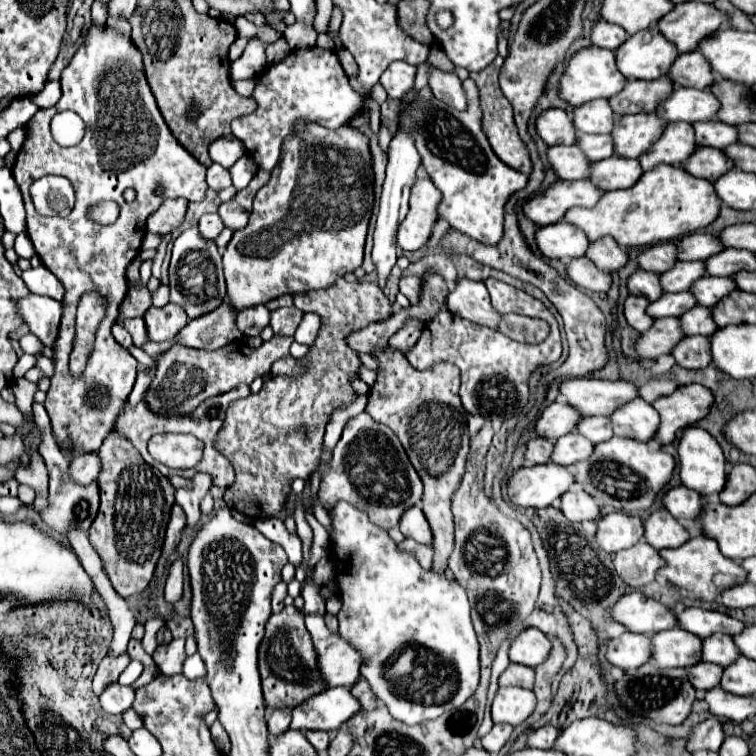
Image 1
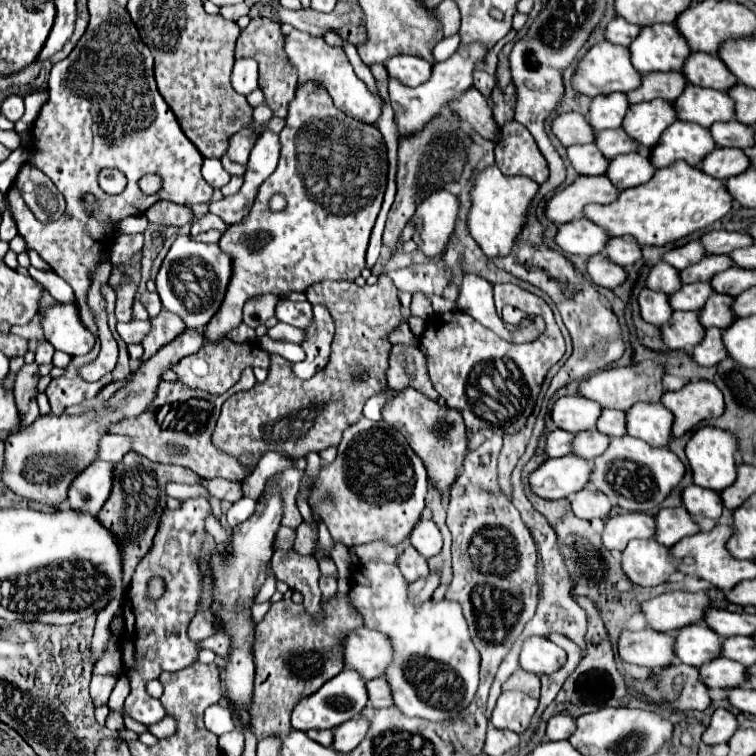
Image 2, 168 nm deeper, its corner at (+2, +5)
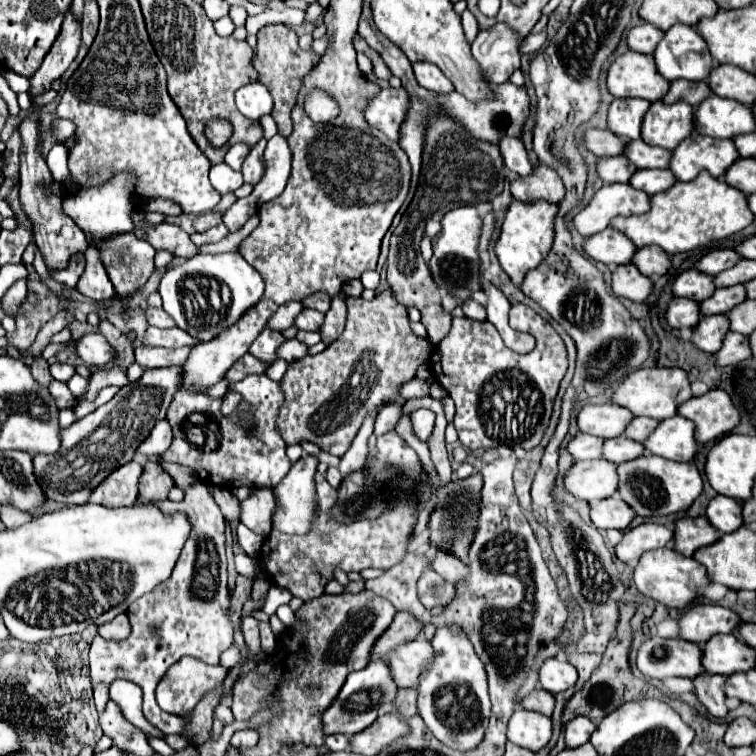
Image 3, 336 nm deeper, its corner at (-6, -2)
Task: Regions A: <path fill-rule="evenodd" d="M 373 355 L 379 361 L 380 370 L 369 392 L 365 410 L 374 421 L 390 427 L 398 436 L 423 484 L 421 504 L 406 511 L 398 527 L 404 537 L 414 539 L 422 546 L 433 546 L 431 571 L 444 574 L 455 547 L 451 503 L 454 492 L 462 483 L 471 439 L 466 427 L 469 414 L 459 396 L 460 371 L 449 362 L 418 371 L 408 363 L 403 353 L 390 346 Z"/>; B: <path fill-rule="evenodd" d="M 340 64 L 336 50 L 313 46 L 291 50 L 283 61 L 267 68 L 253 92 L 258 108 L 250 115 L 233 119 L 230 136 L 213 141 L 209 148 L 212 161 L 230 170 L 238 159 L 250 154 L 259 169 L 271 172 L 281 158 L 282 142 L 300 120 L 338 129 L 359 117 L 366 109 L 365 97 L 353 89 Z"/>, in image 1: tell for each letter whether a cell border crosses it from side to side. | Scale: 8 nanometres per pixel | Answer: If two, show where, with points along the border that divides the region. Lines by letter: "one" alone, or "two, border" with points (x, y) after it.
A: two, border (421, 504), (423, 515), (431, 529), (433, 545)
B: two, border (230, 134), (233, 134), (245, 146), (247, 153)

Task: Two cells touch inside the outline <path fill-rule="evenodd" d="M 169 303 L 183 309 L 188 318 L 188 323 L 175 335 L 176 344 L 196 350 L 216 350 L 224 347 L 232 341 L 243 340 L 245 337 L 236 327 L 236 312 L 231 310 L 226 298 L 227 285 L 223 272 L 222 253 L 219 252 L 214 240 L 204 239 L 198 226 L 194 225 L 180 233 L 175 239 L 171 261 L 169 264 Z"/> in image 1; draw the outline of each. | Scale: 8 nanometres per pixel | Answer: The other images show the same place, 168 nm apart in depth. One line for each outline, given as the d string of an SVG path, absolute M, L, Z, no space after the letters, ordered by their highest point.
M191 226L175 239L169 265L169 303L182 308L188 320L202 318L221 307L227 294L222 253L214 240L204 239L198 226Z
M227 300L211 313L189 320L175 335L176 344L196 350L216 350L232 341L245 337L236 327L236 312L231 310Z

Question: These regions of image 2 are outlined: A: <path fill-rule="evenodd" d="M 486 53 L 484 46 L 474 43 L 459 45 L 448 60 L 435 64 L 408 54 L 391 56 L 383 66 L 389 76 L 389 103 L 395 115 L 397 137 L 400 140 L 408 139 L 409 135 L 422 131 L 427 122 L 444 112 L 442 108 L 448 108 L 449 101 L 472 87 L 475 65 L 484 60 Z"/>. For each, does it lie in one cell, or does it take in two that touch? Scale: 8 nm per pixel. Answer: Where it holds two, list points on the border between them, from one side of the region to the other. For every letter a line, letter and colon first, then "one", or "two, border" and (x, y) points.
A: two, border (434, 64), (429, 78), (414, 86), (405, 85), (394, 78), (389, 78)

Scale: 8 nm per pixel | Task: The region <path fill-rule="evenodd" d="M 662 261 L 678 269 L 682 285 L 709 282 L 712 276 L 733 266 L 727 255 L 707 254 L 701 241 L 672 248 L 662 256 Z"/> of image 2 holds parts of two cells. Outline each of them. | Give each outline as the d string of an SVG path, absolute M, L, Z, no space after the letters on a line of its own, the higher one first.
M691 241L684 244L684 246L678 246L678 248L672 248L666 252L664 256L662 256L662 261L667 262L680 271L695 262L699 262L706 254L701 241Z
M706 254L694 264L679 271L679 278L683 284L696 282L709 282L712 276L728 270L733 266L732 260L727 255Z

